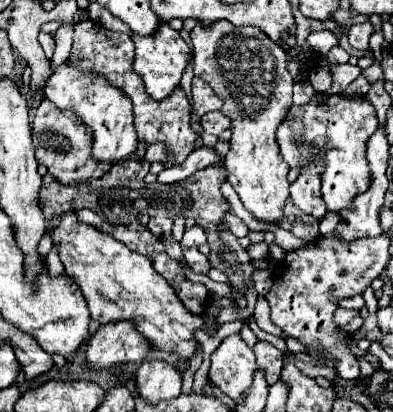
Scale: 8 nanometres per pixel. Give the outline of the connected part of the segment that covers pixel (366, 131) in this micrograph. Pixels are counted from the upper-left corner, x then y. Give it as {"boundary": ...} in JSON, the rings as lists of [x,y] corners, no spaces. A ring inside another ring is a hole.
{"boundary":[[[315,93],[307,105],[291,105],[283,123],[277,129],[277,143],[287,165],[305,167],[313,159],[323,159],[325,171],[321,173],[321,195],[329,211],[339,213],[351,207],[351,199],[369,187],[371,171],[365,159],[365,143],[377,129],[377,117],[373,105],[363,97],[343,97]]]}

